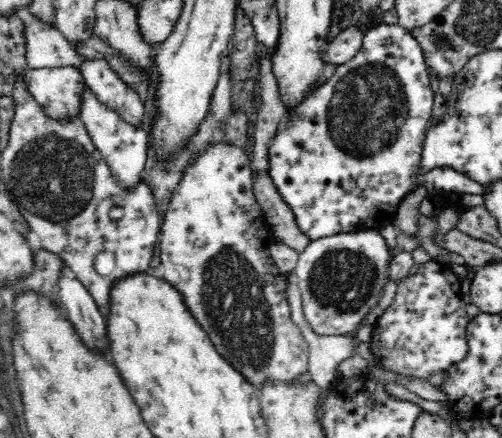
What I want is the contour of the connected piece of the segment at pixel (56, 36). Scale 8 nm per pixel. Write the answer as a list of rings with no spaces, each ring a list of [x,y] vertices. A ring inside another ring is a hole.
[[[34,17],[33,20],[25,25],[25,60],[27,60],[27,67],[29,69],[41,69],[41,68],[53,68],[53,67],[81,67],[81,63],[85,61],[86,57],[77,53],[75,47],[69,44],[69,41],[65,39],[65,36],[52,25],[47,25],[44,21],[41,21],[39,17]]]

